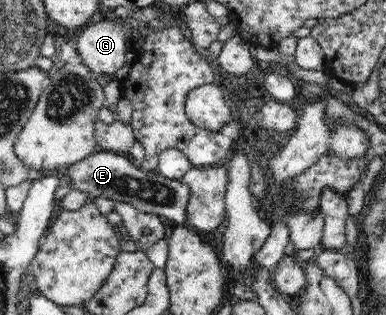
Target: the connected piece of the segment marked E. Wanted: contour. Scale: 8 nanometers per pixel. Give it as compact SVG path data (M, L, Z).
M98 149L94 154L76 164L53 169L59 179L66 177L70 181L70 190L78 189L90 194L92 198L110 198L119 203L128 203L146 214L165 216L171 223L186 220L186 202L188 186L180 181L170 179L161 171L146 171L139 167L130 157Z

